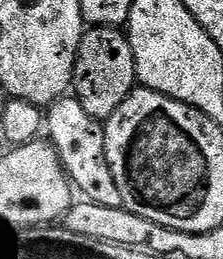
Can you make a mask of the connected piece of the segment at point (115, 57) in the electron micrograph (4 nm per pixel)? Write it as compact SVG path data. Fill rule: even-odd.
M90 26L83 31L74 63L72 95L75 100L80 102L80 106L84 106L84 110L88 110L88 114L92 114L92 118L105 122L110 119L112 114L116 114L116 110L120 110L120 102L124 102L124 98L128 98L128 94L134 91L137 79L136 62L132 54L130 37L122 28Z

